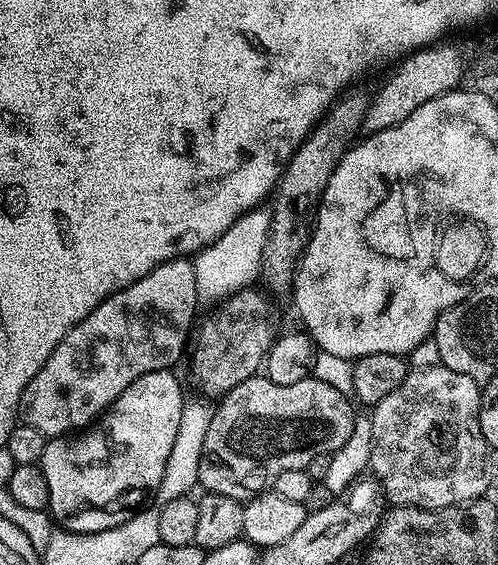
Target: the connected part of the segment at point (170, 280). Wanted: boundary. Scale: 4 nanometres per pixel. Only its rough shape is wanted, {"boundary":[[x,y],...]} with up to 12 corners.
{"boundary":[[195,264],[114,291],[19,402],[79,433],[145,373],[176,366],[201,306]]}

